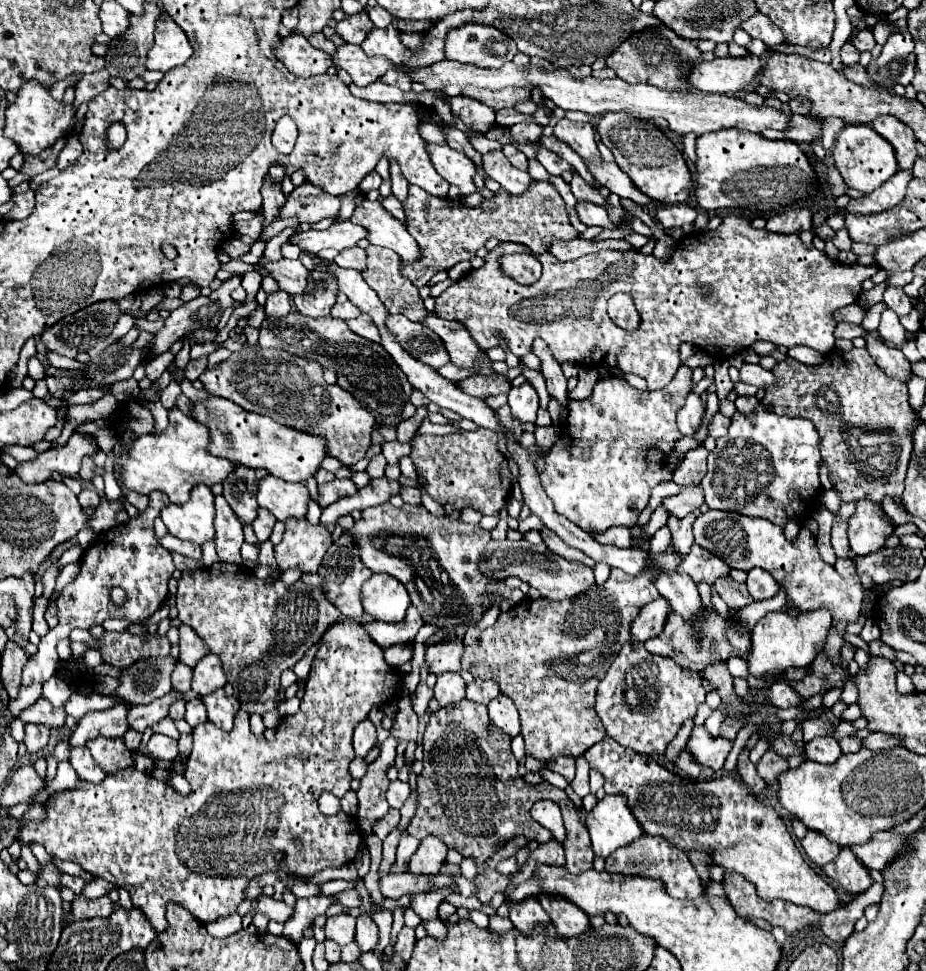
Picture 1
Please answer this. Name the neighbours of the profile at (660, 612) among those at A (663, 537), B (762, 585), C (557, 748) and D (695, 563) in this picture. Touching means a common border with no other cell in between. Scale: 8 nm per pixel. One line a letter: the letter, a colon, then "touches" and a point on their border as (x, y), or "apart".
A: apart
B: apart
C: touches (637, 615)
D: apart

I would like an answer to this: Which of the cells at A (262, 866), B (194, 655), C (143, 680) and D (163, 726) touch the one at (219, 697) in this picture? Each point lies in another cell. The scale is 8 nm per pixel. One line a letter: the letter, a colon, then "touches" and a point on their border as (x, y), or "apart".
A: touches (221, 727)
B: apart
C: apart
D: apart

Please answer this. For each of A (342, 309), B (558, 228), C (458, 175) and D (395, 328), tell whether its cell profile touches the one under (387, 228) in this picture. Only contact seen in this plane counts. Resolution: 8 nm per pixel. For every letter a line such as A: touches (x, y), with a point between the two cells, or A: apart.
A: apart
B: touches (417, 245)
C: apart
D: apart

